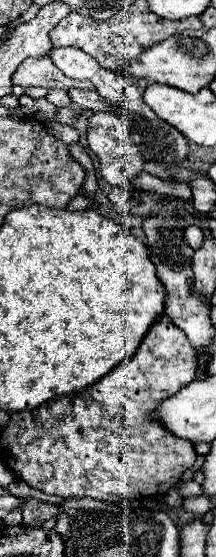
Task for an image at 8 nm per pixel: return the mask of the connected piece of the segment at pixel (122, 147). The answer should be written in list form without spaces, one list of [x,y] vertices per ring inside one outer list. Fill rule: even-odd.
[[[95,112],[89,118],[89,148],[97,154],[99,162],[101,162],[101,176],[107,184],[111,186],[121,186],[127,180],[133,180],[141,170],[143,170],[143,156],[137,144],[131,142],[129,130],[125,126],[125,122],[117,116],[117,114],[109,114],[109,112]]]

